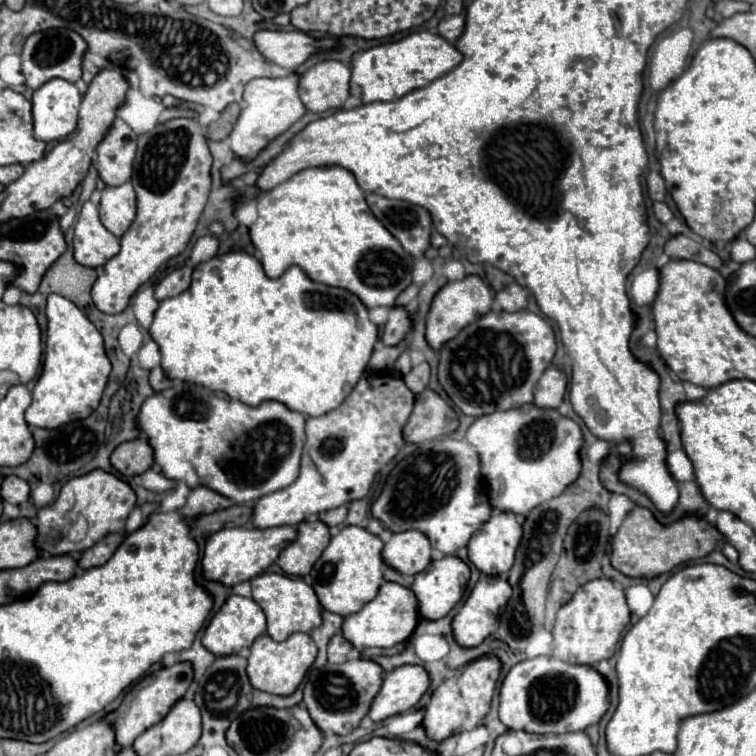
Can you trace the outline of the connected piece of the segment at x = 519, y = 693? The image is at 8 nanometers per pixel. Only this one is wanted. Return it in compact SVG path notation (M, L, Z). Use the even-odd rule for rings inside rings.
M556 658L522 660L510 668L500 686L500 720L510 730L564 734L598 724L608 710L608 684L592 666L568 664Z

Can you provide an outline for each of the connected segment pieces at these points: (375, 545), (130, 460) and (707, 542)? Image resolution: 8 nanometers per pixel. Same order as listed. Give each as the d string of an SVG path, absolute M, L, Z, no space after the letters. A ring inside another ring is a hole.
M346 526L342 528L326 546L322 556L318 558L316 566L310 572L312 588L320 600L320 606L328 612L350 616L358 612L364 604L368 604L380 590L384 576L382 576L382 552L384 542L370 534L366 528L360 526Z
M138 438L138 440L132 440L132 442L124 442L112 452L110 462L112 462L114 470L120 472L122 476L144 474L154 464L152 448L148 446L148 442L144 438Z
M636 506L628 512L618 532L608 538L610 564L630 578L656 578L684 562L704 558L716 548L718 538L720 534L716 532L716 528L696 516L686 516L684 520L678 520L670 526L662 526L660 522L656 522L650 510Z

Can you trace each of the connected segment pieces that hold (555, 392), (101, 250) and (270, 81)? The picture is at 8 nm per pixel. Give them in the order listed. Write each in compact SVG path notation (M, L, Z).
M550 366L542 374L540 382L536 382L536 386L534 386L534 406L558 408L562 398L564 398L564 392L566 392L566 376L564 376L564 372Z
M90 200L82 206L80 218L74 228L74 258L78 264L88 268L104 266L112 256L120 252L120 240L108 232L100 218L98 206Z
M292 72L284 78L254 78L244 88L244 106L240 112L240 118L230 134L230 148L244 160L256 156L262 148L268 146L272 138L286 132L306 110L298 98L296 80L300 80L300 74Z

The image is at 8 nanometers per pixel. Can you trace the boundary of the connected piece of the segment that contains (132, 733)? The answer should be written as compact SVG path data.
M180 662L170 668L160 668L158 672L144 676L140 682L136 682L124 696L118 710L114 712L112 730L116 734L116 744L130 746L146 728L160 722L164 714L168 714L168 710L174 706L174 702L178 702L184 696L190 684L192 684L192 666L188 662Z

